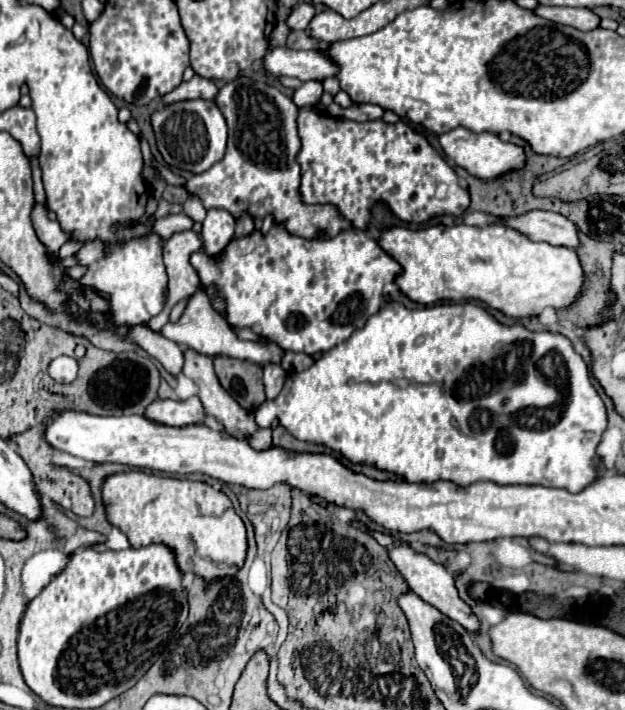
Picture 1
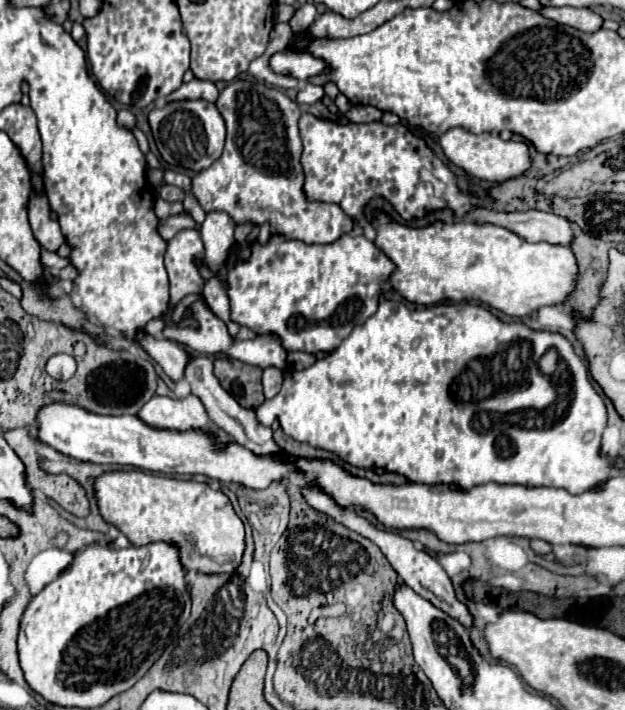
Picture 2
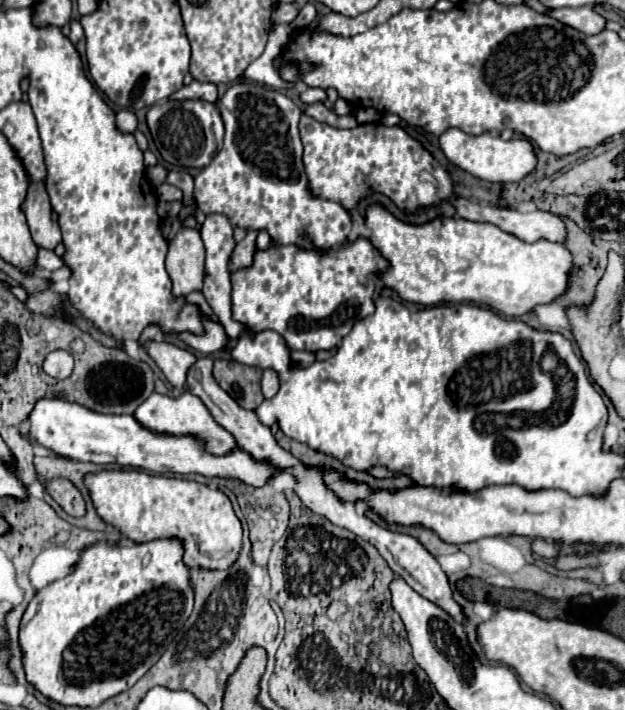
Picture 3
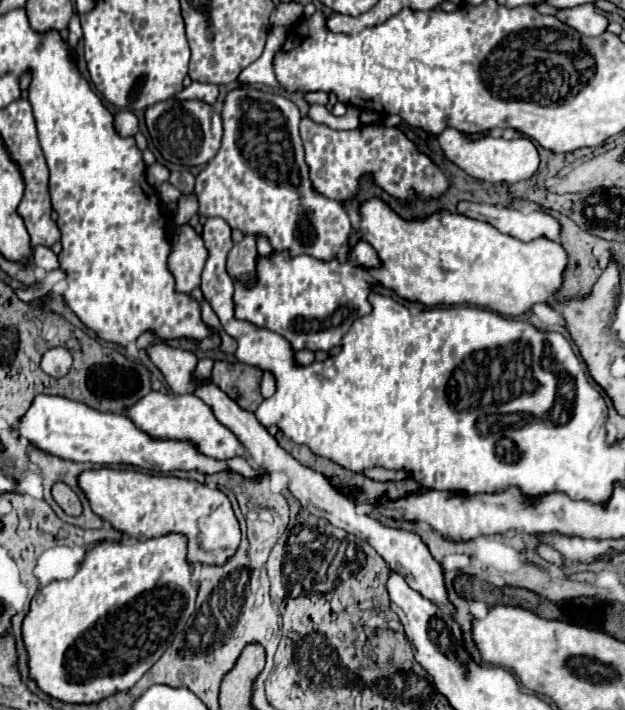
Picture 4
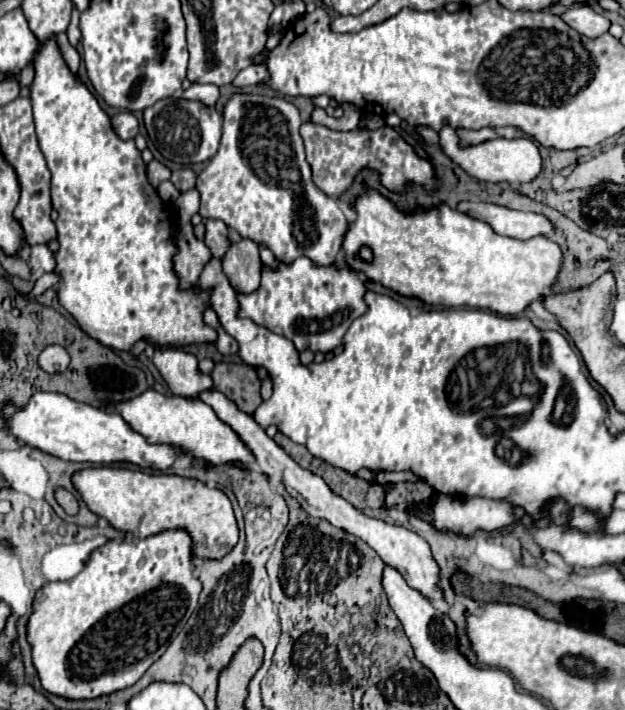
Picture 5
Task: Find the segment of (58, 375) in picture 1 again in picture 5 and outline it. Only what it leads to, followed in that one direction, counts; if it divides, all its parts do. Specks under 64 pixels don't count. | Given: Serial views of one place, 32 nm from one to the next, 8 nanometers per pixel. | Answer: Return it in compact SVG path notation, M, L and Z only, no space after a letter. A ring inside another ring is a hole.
M60 344L46 346L38 356L38 364L46 372L64 372L64 368L68 368L68 360L70 356Z

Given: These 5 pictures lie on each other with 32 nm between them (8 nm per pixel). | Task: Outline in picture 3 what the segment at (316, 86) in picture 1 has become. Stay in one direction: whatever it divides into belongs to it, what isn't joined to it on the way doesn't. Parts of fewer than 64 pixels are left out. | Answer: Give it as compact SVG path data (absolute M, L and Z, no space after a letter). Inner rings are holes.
M306 88L302 94L300 94L302 102L308 106L308 104L314 104L314 102L324 102L326 100L326 92L320 90L320 88Z

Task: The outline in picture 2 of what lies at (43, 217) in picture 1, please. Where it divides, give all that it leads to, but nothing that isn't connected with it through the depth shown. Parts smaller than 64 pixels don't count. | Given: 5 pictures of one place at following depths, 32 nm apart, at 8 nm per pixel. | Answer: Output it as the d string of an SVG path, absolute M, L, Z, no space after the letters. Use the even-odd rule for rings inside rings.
M30 194L28 200L28 220L30 228L34 232L34 238L38 244L50 252L56 252L60 244L64 244L64 236L60 232L58 222L50 220L50 208L48 208L48 198L46 194Z

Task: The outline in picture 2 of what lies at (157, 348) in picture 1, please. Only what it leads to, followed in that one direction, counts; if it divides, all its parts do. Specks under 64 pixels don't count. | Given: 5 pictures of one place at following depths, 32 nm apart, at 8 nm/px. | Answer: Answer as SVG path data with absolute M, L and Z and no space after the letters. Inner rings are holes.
M142 332L138 334L138 342L150 354L150 358L154 358L162 366L172 382L180 382L184 378L184 370L192 360L192 356L184 348L180 348L172 340L156 340L152 336L144 336Z

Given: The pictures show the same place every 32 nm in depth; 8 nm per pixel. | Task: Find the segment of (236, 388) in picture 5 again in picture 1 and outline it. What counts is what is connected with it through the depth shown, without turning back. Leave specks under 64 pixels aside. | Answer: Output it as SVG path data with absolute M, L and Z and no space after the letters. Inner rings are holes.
M216 356L214 370L222 388L246 410L256 410L264 400L262 368L230 356Z

